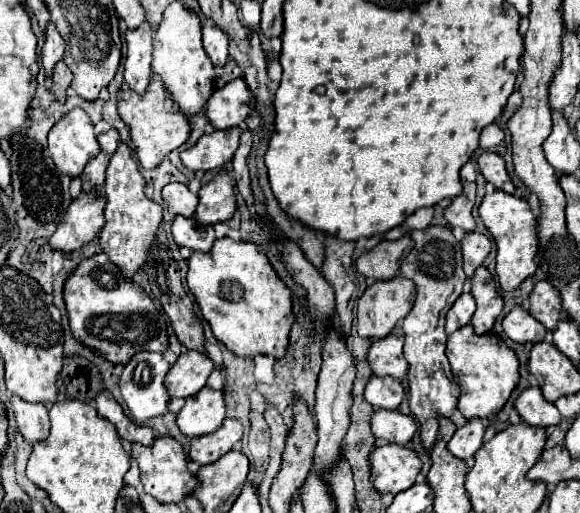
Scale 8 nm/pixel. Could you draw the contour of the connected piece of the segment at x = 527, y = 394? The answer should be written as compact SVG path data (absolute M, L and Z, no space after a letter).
M528 387L528 389L524 389L516 397L514 407L516 407L518 415L528 425L550 427L550 425L558 425L560 423L560 413L558 413L556 405L544 399L540 387Z

